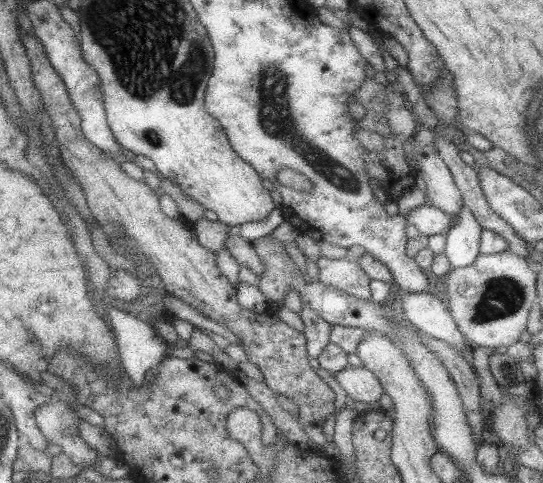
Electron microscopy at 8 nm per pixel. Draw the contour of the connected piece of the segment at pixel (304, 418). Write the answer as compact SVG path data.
M20 27L19 37L29 60L33 85L41 95L44 110L52 121L61 162L82 188L87 207L103 233L111 233L117 225L121 225L125 238L141 251L145 259L151 261L153 271L163 282L164 291L238 337L247 361L253 363L263 375L263 384L298 407L297 422L301 428L308 425L321 427L326 417L334 411L334 393L314 372L315 365L307 358L303 333L282 323L272 309L258 314L236 302L236 287L232 287L216 267L216 254L204 249L198 243L197 235L182 221L161 212L158 197L144 182L128 177L117 162L83 136L78 113L68 99L61 78L50 66L41 43L33 34L25 34Z

